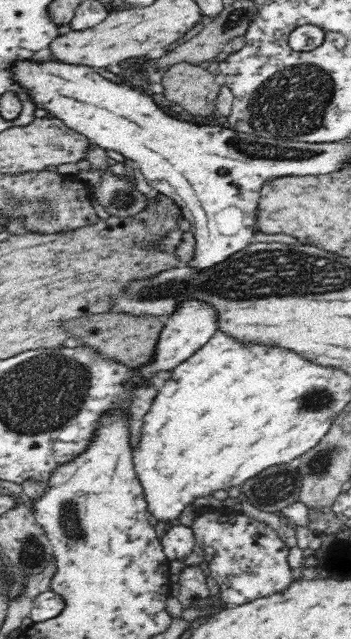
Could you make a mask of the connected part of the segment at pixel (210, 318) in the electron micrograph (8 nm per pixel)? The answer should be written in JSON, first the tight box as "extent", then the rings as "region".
{"extent":[138,298,219,381],"region":[[[185,298],[183,302],[179,302],[161,331],[154,361],[138,367],[140,376],[145,380],[153,381],[158,371],[171,372],[177,364],[187,360],[191,354],[195,354],[195,350],[199,350],[199,347],[209,342],[209,338],[217,332],[217,318],[219,312],[198,298]]]}

